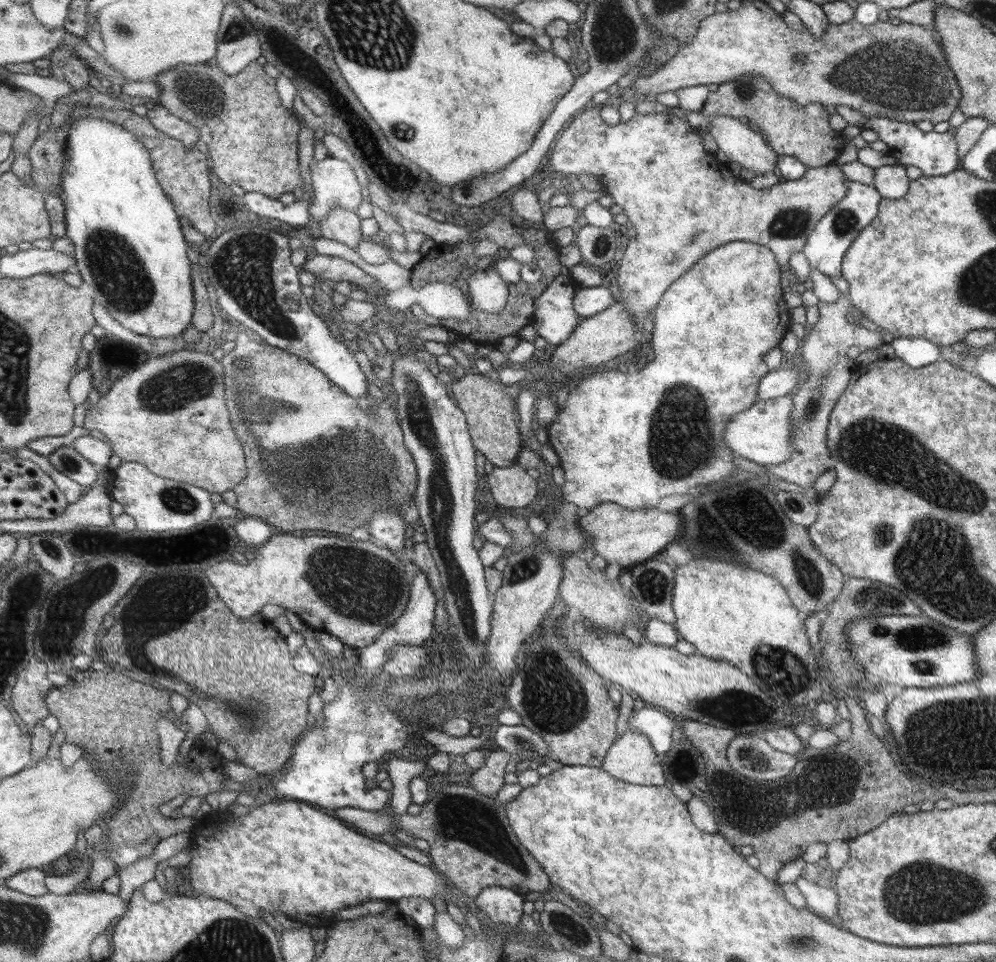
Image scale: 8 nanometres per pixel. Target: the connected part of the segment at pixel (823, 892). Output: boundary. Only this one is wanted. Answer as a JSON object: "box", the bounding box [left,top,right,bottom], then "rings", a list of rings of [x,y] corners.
{"box":[794,875,838,918],"rings":[[[801,875],[794,880],[794,884],[802,894],[807,910],[812,911],[817,916],[821,914],[824,916],[823,918],[837,915],[838,896],[832,885],[827,885],[823,881],[812,883]]]}

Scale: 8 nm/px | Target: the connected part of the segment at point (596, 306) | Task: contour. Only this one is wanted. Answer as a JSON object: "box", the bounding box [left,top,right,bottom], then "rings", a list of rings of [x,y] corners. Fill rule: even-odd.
{"box":[572,285,613,321],"rings":[[[603,285],[589,288],[577,287],[572,297],[573,311],[579,321],[605,310],[613,302],[609,289]]]}

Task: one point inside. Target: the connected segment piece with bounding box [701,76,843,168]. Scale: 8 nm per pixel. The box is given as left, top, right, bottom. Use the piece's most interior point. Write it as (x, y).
(801, 132)

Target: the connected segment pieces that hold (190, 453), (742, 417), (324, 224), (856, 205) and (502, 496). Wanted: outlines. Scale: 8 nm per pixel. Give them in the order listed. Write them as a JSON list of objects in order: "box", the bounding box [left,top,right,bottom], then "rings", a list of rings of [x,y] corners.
[{"box":[83,349,246,495],"rings":[[[189,349],[148,357],[144,363],[117,380],[97,403],[89,406],[83,425],[107,437],[113,452],[124,461],[141,463],[161,478],[177,479],[219,495],[231,491],[245,478],[246,462],[240,441],[229,424],[223,399],[223,370],[224,366],[209,354]]]},{"box":[724,394,792,465],"rings":[[[790,394],[779,398],[756,401],[748,409],[742,410],[731,418],[724,426],[724,445],[728,446],[736,456],[747,458],[753,464],[772,465],[787,461],[789,453],[792,453],[792,423],[791,423],[792,398]]]},{"box":[319,208,363,251],"rings":[[[333,208],[328,216],[319,222],[320,236],[340,242],[355,251],[363,239],[360,219],[361,216],[356,211]]]},{"box":[801,180,880,276],"rings":[[[847,180],[845,196],[817,221],[811,236],[803,245],[801,252],[805,255],[810,266],[826,276],[839,276],[844,254],[859,236],[859,232],[876,217],[880,197],[876,187]]]},{"box":[486,464,539,510],"rings":[[[517,464],[503,468],[493,467],[491,474],[486,476],[486,482],[496,505],[511,510],[529,506],[536,497],[539,487],[539,485],[536,485],[537,481],[529,477],[525,470]]]}]

